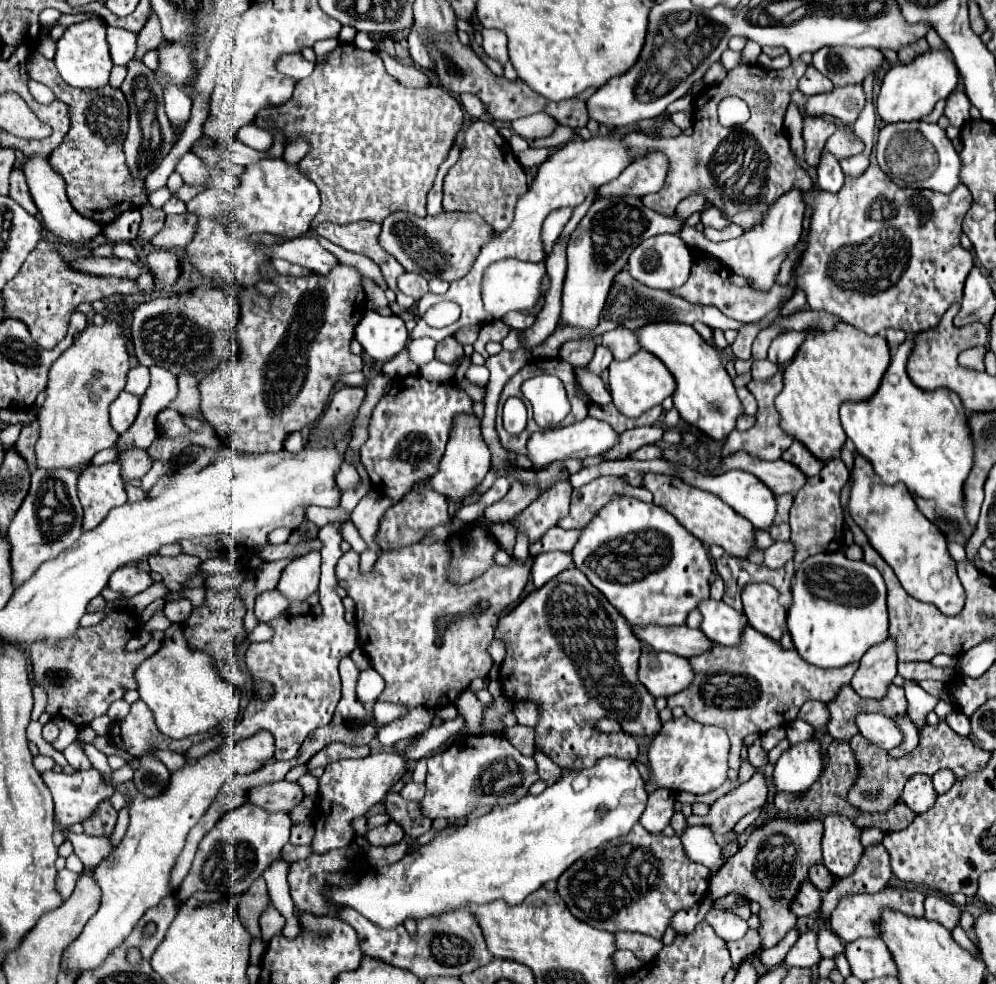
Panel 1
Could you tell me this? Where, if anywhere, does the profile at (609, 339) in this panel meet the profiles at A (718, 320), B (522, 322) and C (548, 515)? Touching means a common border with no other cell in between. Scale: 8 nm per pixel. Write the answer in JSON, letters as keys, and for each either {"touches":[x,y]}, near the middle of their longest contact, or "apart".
{"A":{"touches":[621,327]},"B":"apart","C":"apart"}

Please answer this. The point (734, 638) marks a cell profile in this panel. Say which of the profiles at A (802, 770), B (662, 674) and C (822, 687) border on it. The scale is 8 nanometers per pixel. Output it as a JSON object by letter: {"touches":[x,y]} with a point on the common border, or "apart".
{"A":"apart","B":"apart","C":{"touches":[734,645]}}

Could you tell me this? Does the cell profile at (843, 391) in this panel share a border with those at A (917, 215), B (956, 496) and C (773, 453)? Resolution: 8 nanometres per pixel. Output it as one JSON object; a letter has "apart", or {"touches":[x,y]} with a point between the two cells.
{"A":{"touches":[861,330]},"B":{"touches":[863,400]},"C":{"touches":[775,406]}}

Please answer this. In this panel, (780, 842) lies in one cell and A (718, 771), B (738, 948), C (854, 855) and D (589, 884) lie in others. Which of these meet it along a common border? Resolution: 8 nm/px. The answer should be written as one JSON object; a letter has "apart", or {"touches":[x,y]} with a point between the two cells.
{"A":"apart","B":{"touches":[760,938]},"C":{"touches":[820,842]},"D":{"touches":[709,884]}}

